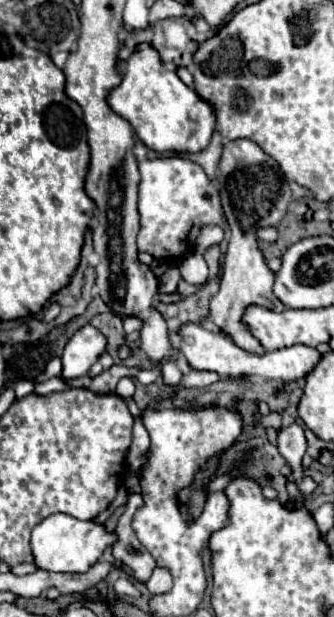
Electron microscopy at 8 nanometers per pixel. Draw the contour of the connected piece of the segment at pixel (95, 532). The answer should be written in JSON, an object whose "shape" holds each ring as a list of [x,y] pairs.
{"shape":[[[54,513],[38,523],[32,531],[32,553],[38,569],[62,571],[62,573],[86,573],[104,553],[106,547],[114,545],[114,531],[106,529],[102,523],[90,519],[80,521],[66,513]]]}

